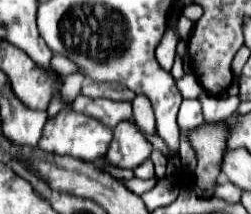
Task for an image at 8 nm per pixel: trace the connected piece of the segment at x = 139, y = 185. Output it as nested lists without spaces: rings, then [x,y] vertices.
[[[133,178],[133,180],[121,180],[121,184],[127,186],[127,188],[129,188],[133,194],[137,194],[137,196],[141,196],[143,192],[147,192],[155,182],[157,182],[157,178],[147,180],[147,182],[145,182],[145,180],[139,180],[139,178]]]

